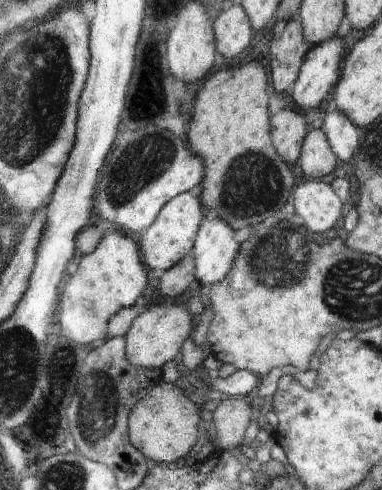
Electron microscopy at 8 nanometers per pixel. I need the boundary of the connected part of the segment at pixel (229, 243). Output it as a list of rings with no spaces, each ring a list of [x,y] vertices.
[[[218,216],[204,220],[196,236],[193,259],[196,278],[205,290],[212,290],[226,279],[240,245],[234,240],[234,229],[227,221]]]

